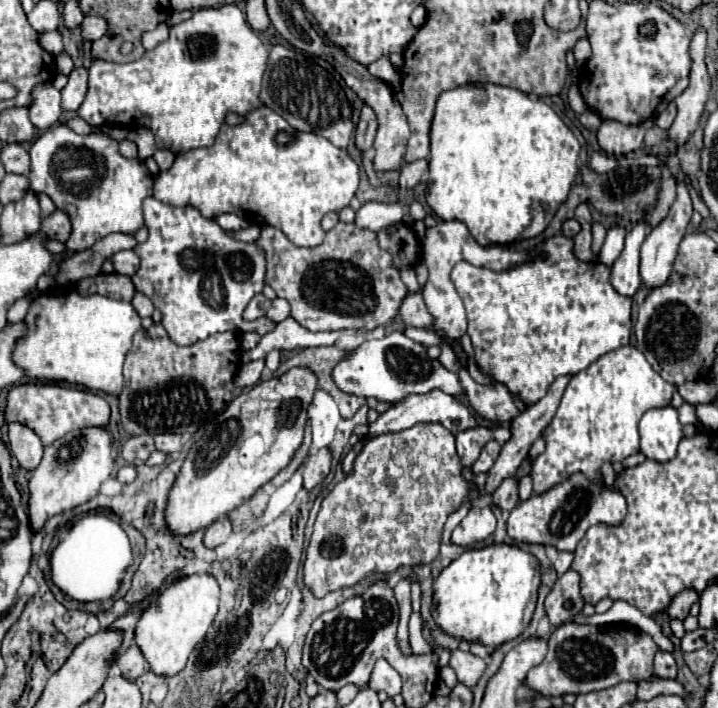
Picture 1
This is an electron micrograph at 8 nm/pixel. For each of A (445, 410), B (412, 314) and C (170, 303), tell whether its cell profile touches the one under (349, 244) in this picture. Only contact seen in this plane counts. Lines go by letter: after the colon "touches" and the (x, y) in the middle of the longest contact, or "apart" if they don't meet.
A: apart
B: touches (400, 304)
C: touches (265, 260)

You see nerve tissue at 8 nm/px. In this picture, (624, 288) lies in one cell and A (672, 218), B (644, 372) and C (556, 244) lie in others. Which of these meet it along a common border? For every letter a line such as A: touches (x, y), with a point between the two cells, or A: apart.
A: touches (639, 257)
B: apart
C: touches (614, 288)

